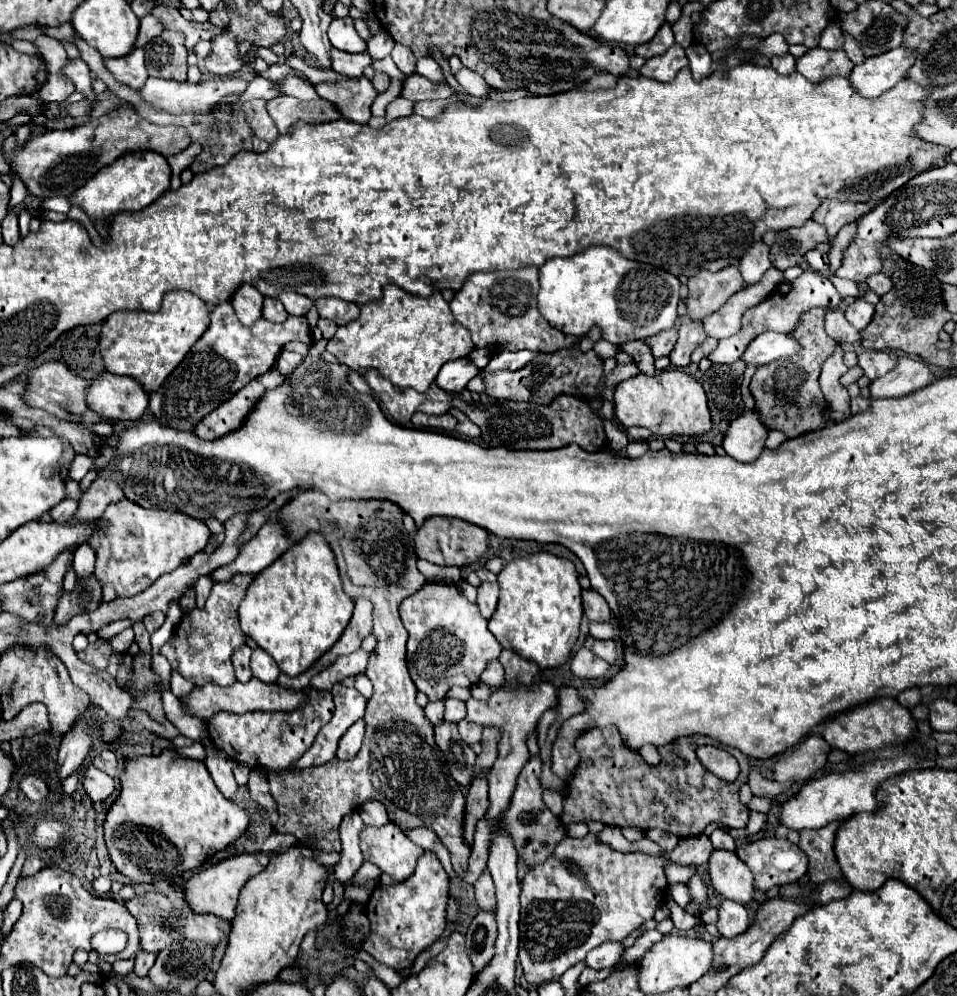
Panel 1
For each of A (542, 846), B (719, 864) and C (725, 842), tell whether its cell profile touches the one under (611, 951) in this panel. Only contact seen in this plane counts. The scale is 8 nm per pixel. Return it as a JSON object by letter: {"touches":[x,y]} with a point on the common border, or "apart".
{"A":"apart","B":"apart","C":"apart"}

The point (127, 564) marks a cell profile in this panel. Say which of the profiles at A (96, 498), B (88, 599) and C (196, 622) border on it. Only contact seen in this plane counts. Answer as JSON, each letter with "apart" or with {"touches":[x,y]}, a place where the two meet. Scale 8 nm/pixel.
{"A":{"touches":[107,506]},"B":{"touches":[99,586]},"C":"apart"}

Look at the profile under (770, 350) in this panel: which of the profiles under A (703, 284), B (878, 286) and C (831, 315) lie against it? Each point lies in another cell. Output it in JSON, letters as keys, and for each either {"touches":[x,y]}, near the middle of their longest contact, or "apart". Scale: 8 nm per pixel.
{"A":"apart","B":"apart","C":"apart"}

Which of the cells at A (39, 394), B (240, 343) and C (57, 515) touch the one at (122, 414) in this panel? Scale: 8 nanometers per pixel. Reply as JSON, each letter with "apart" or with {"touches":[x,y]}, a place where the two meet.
{"A":{"touches":[91,409]},"B":{"touches":[148,403]},"C":"apart"}

